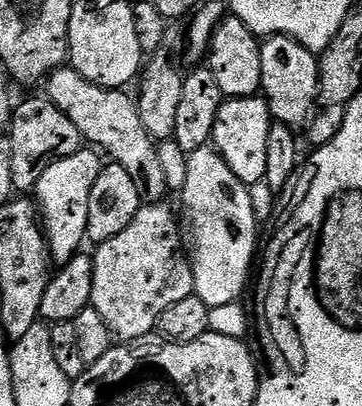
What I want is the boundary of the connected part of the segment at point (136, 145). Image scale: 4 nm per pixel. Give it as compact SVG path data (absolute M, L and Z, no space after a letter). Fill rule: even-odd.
M69 65L55 71L49 79L45 80L45 87L45 94L54 102L56 109L64 112L68 121L72 121L72 125L76 125L76 129L80 129L83 140L87 144L93 145L99 152L105 153L107 156L110 154L109 158L120 164L132 176L136 189L143 197L150 201L162 201L167 198L165 195L168 195L168 188L160 165L158 143L150 136L148 129L144 129L144 124L140 122L138 104L131 96L130 99L126 96L125 90L96 85L92 81L80 77L80 73L76 73Z

